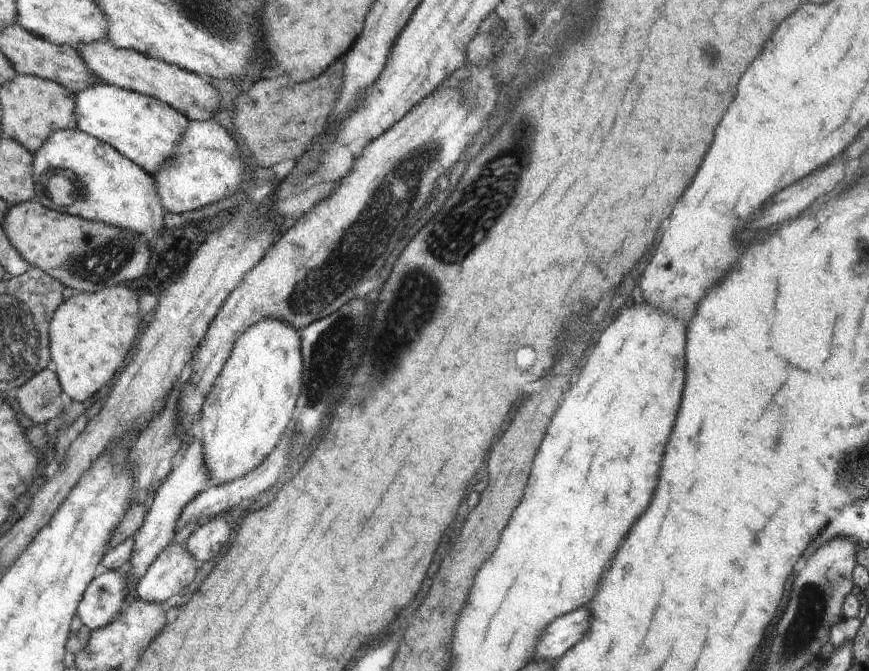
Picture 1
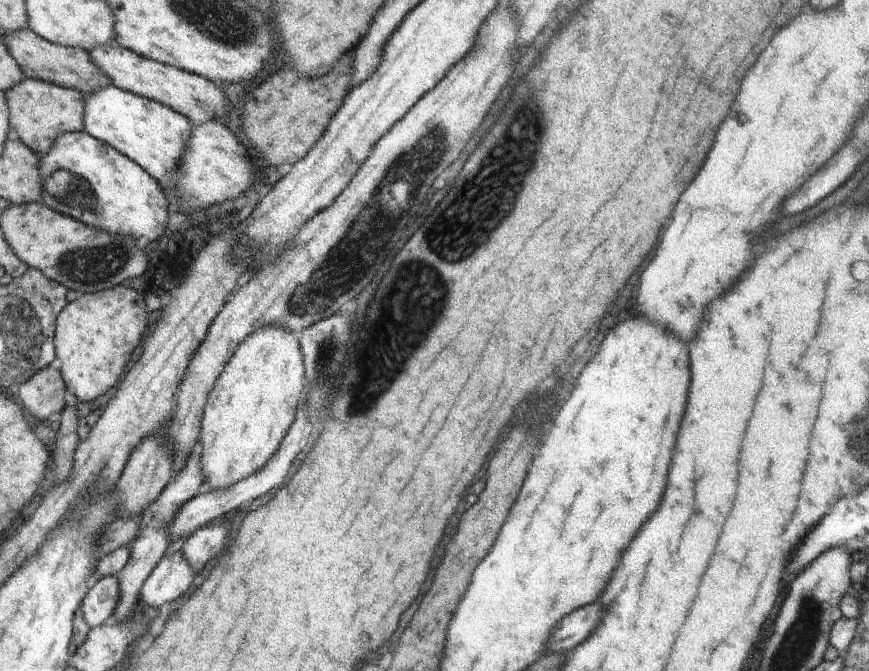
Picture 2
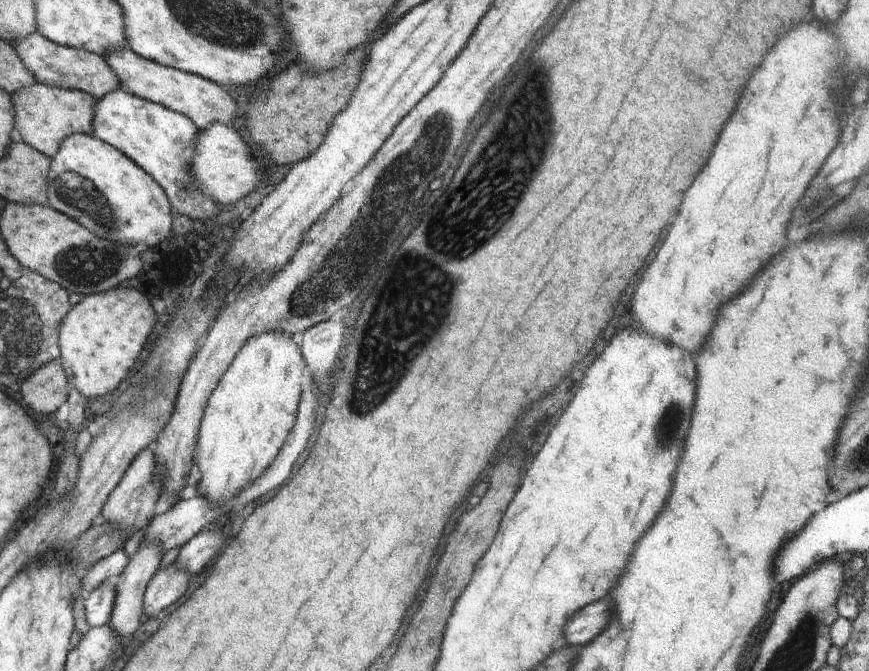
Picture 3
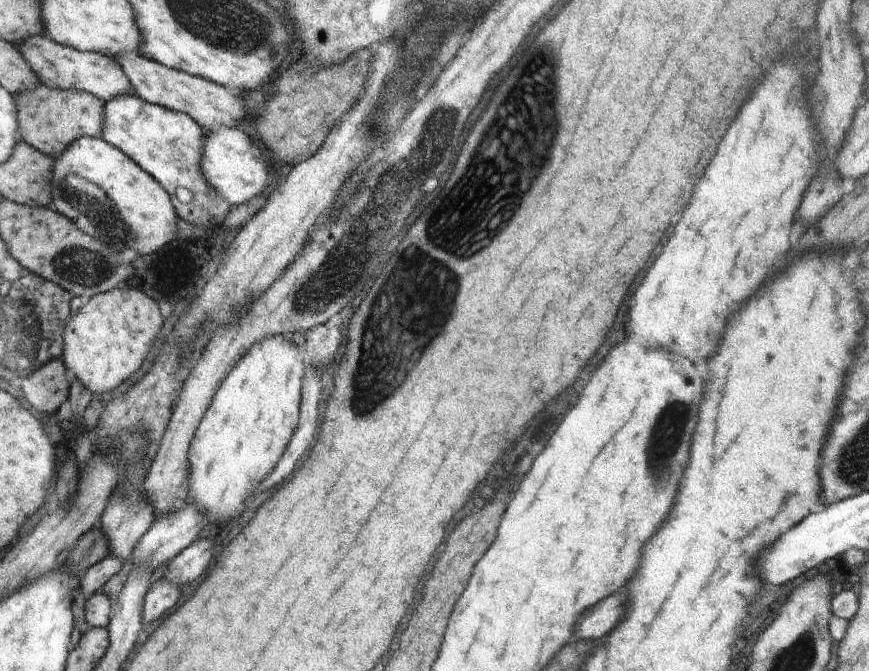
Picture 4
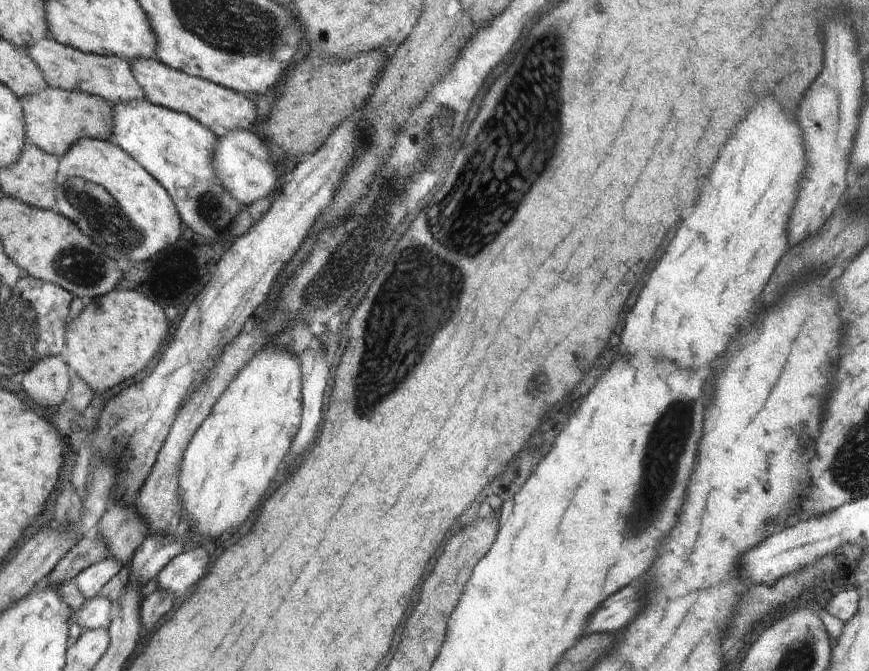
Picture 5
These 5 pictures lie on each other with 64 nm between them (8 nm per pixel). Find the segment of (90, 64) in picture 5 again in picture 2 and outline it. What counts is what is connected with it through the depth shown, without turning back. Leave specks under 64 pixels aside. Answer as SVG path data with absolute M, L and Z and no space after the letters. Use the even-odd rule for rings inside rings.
M30 29L8 33L2 42L11 51L27 78L40 79L64 88L79 90L84 95L97 93L108 85L112 85L107 74L95 62L92 62L87 50L51 43Z

